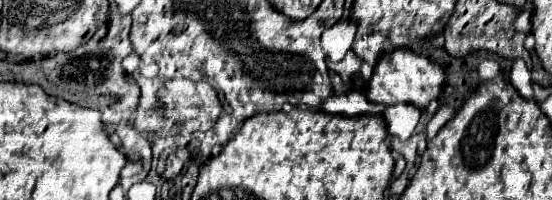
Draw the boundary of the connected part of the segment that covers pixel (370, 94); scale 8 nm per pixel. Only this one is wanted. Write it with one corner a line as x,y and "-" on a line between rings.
395,49
391,53
385,53
369,79
367,87
367,99
373,103
385,103
385,105
397,105
397,103
415,103
417,107
425,109
431,99
439,97
439,91
443,87
445,73
437,63
431,63
427,55
415,55
411,49

